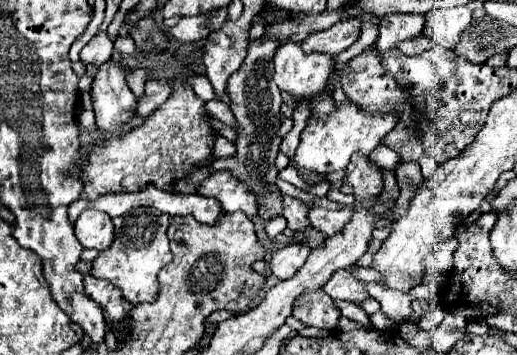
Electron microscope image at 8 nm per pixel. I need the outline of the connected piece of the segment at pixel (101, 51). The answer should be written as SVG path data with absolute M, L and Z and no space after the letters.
M99 31L93 41L89 41L85 45L85 49L81 49L81 61L85 65L103 65L105 61L111 59L113 53L113 43L109 41L105 31Z

